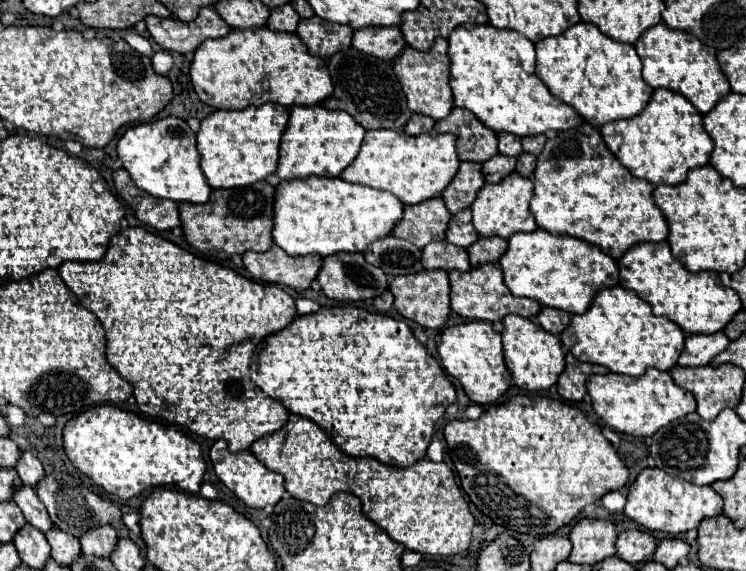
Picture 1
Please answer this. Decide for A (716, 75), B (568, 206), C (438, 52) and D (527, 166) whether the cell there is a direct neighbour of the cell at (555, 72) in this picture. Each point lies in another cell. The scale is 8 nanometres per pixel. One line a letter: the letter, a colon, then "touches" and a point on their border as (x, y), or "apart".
A: touches (641, 67)
B: touches (590, 124)
C: apart
D: apart

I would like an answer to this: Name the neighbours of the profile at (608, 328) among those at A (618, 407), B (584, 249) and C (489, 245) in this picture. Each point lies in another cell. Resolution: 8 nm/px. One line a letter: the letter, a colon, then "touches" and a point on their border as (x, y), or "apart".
A: touches (639, 375)
B: touches (593, 297)
C: apart

